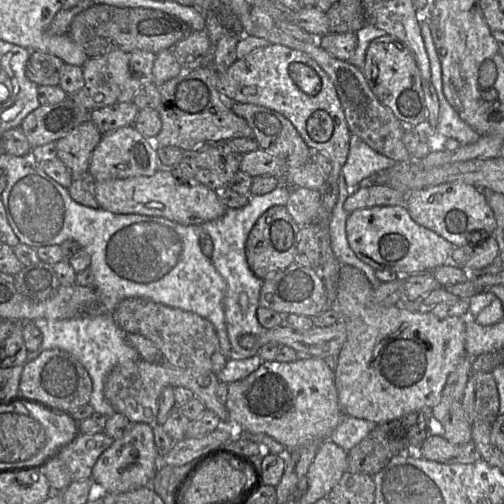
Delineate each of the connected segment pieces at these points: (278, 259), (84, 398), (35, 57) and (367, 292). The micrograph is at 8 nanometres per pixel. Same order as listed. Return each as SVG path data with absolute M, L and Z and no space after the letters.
M273 206L259 217L245 245L246 260L255 276L263 280L295 263L300 228L285 206Z
M49 349L23 365L17 394L37 400L49 408L69 412L88 404L92 390L87 370L73 355L61 349Z
M31 51L25 65L26 77L38 86L59 85L64 62L51 54Z
M342 264L338 280L336 311L345 323L347 337L335 358L334 382L344 415L377 425L439 403L449 374L466 355L463 318L439 318L428 311L410 312L398 306L380 306L373 302L373 287L358 268Z

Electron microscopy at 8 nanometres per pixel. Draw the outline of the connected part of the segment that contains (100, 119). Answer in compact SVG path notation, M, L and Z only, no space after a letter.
M131 101L115 103L89 112L89 119L96 125L101 134L114 129L132 126L139 108Z

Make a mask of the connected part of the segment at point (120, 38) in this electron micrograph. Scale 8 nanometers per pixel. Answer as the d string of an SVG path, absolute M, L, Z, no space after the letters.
M94 4L73 18L66 35L84 51L88 58L100 58L115 51L143 50L156 54L171 49L191 31L191 28L180 18L160 10Z

